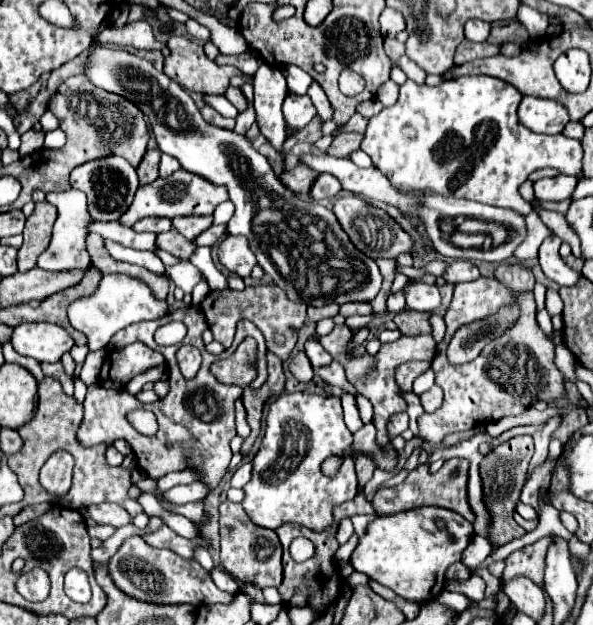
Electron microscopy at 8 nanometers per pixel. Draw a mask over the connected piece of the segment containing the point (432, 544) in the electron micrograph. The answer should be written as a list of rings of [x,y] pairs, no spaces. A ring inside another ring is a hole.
[[[433,506],[413,508],[393,516],[379,516],[369,522],[349,562],[357,572],[367,574],[405,600],[435,600],[445,588],[445,570],[461,560],[461,554],[473,536],[471,522],[455,512]],[[437,520],[445,522],[445,530],[437,528]]]

